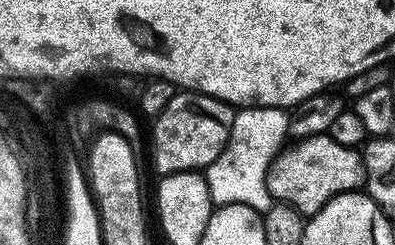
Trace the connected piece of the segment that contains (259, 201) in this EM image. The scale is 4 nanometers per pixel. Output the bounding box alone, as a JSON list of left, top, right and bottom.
[203,107,290,213]

